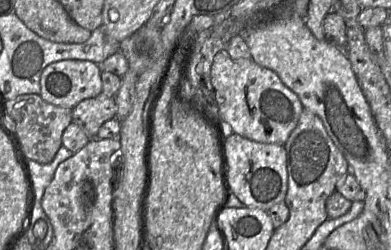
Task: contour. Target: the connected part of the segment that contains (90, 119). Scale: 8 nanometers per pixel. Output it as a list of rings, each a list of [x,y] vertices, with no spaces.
[[[103,92],[94,98],[79,102],[72,109],[72,121],[79,125],[90,138],[96,138],[101,126],[114,118],[117,112],[115,97]]]

